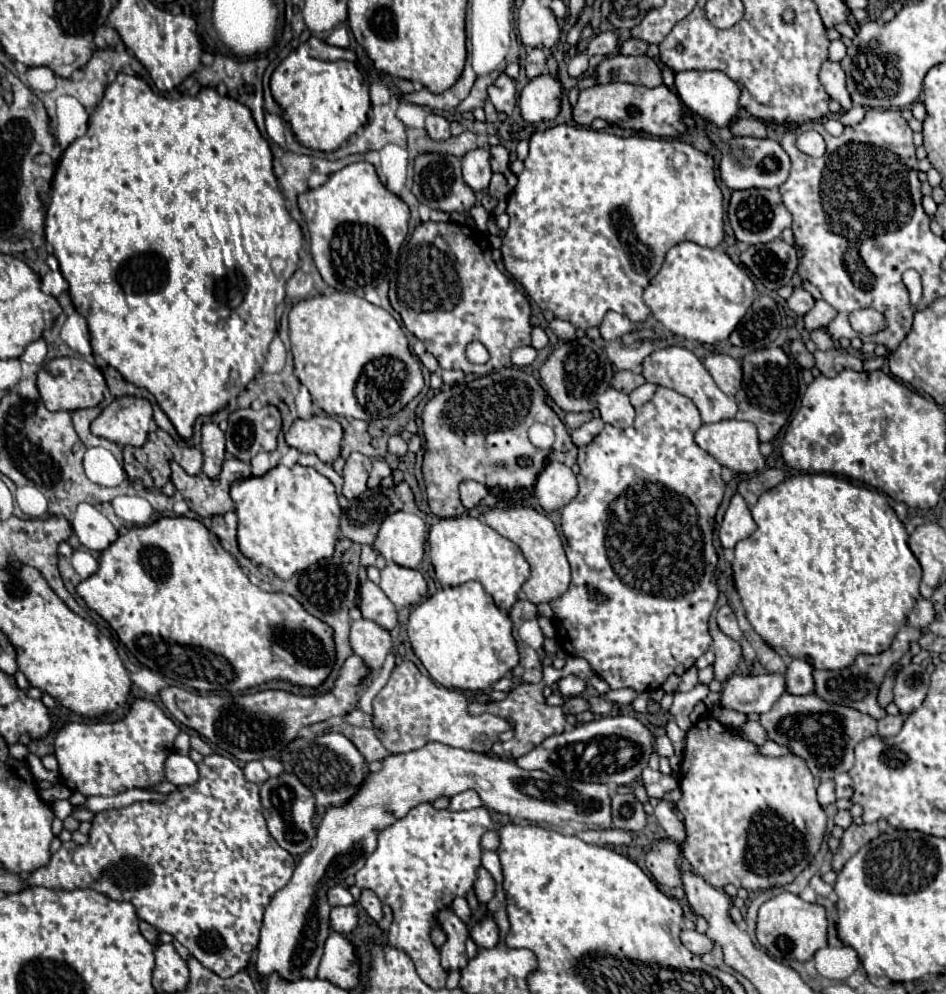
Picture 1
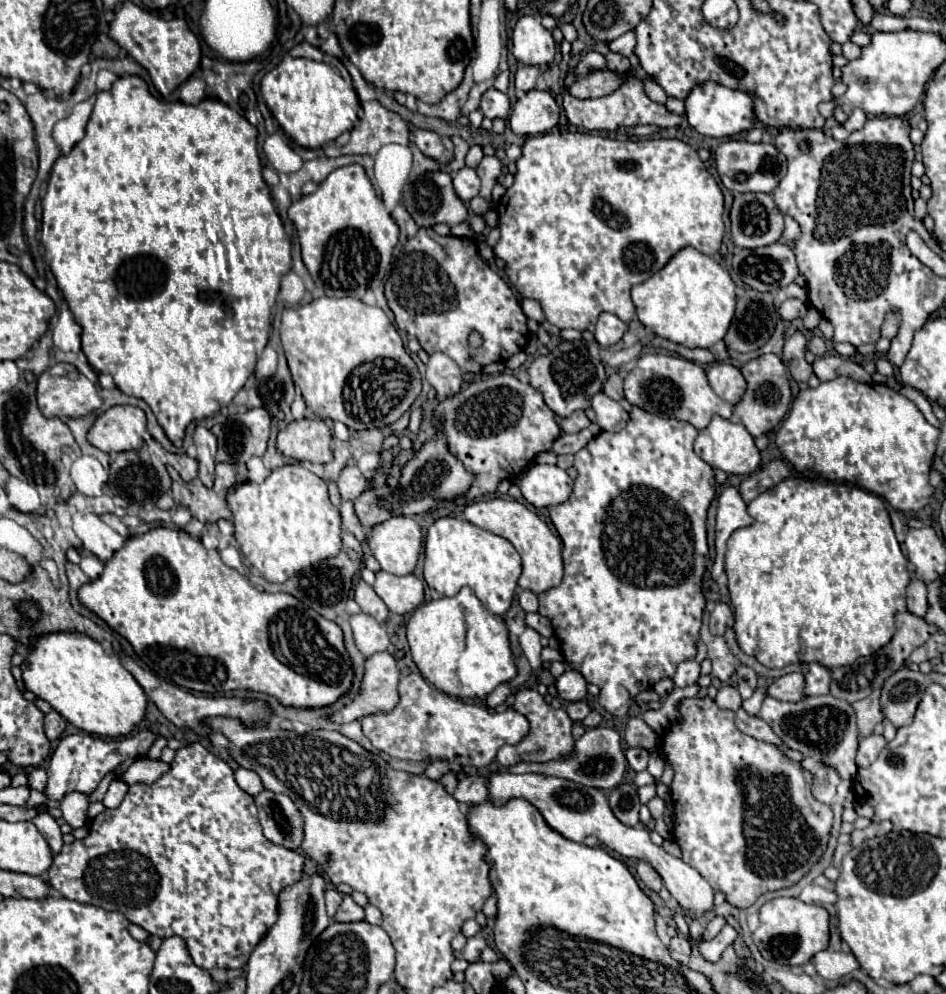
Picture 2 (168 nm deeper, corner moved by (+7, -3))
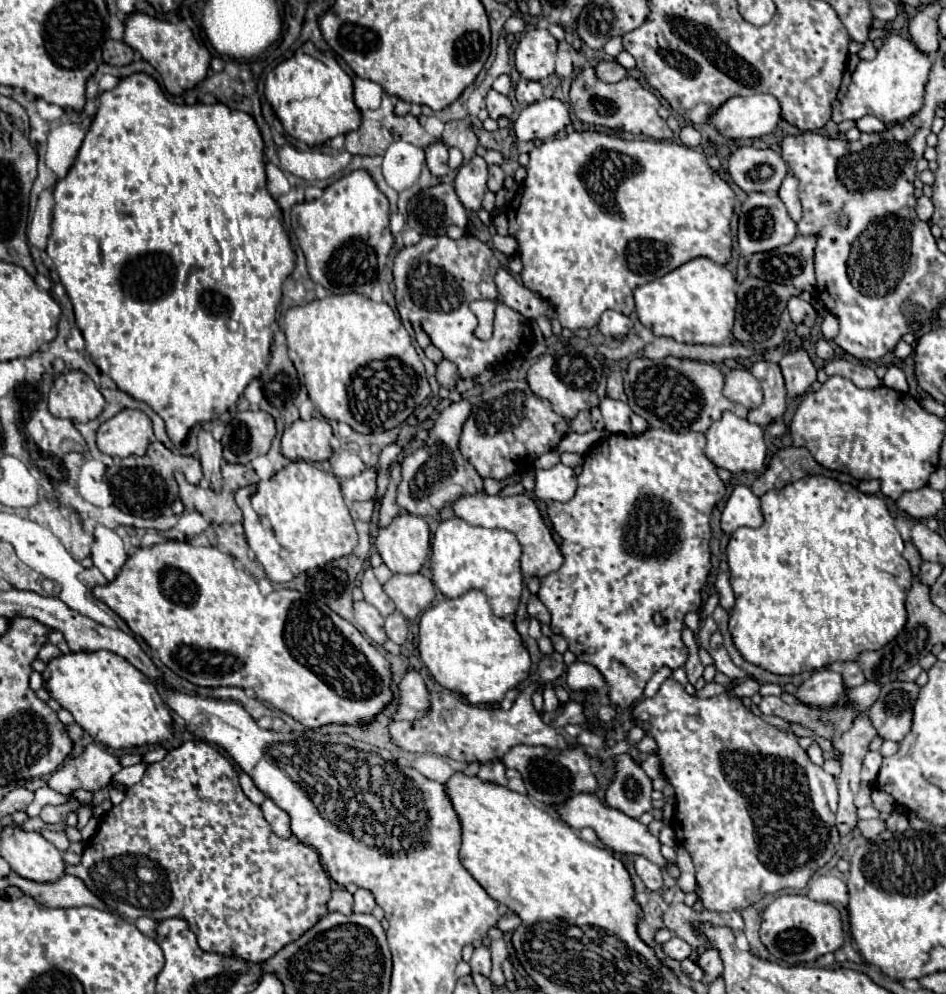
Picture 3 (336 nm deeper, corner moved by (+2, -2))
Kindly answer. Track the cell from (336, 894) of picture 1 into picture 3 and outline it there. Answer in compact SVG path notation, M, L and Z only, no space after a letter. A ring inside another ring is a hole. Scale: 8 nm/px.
M338 888L338 890L332 892L332 898L328 902L328 910L350 914L352 912L352 902L354 902L354 896L346 888Z

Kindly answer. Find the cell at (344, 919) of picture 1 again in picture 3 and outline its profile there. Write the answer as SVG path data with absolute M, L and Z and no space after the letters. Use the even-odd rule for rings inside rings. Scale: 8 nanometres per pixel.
M358 888L358 892L354 894L354 912L362 912L362 914L372 914L376 902L370 890Z

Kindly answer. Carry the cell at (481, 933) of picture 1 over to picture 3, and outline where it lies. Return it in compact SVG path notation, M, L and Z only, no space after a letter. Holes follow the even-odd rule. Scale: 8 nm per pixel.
M478 946L474 950L474 954L472 954L470 968L472 968L472 972L482 974L482 976L488 978L490 976L490 968L492 968L492 964L490 964L490 950L484 948L484 946Z

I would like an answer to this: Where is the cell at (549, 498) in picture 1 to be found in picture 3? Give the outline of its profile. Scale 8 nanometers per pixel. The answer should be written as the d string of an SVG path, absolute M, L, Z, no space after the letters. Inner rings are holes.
M558 464L550 470L534 470L536 474L536 496L544 502L568 502L576 492L576 474L572 468Z

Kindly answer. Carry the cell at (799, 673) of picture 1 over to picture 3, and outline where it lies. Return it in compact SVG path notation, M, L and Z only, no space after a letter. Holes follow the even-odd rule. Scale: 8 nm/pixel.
M848 662L848 664L844 664L844 680L846 680L846 684L852 686L852 688L866 682L864 672L860 670L860 664L858 664L858 662Z

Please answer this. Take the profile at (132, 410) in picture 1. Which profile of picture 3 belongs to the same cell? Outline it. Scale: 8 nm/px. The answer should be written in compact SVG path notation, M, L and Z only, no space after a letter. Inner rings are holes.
M122 410L98 428L96 444L108 456L144 456L152 440L152 422L140 410Z

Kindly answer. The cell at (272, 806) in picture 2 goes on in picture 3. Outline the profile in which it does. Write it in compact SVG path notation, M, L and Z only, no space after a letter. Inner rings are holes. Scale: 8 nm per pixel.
M266 798L266 802L260 806L262 812L264 812L264 818L268 820L268 824L272 826L272 832L280 838L288 838L292 832L290 832L290 816L278 808L270 798Z

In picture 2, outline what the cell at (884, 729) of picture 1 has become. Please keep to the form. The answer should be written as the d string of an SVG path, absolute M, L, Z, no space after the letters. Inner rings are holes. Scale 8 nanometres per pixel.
M869 735L861 739L859 751L857 751L857 765L871 765L885 745L887 741L883 735Z

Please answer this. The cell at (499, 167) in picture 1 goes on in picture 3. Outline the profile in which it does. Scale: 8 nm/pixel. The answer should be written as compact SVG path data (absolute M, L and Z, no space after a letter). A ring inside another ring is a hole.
M488 166L488 176L487 188L492 190L492 192L498 192L502 186L504 186L504 172L500 166Z

